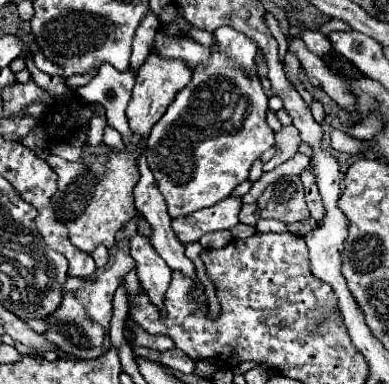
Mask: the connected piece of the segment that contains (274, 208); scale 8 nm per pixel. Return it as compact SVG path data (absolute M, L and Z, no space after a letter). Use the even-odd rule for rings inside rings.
M282 176L276 180L262 192L256 204L260 208L260 218L274 218L284 224L310 220L298 176Z

